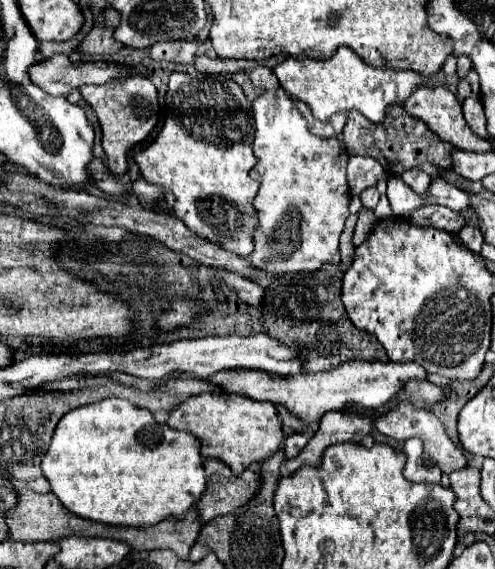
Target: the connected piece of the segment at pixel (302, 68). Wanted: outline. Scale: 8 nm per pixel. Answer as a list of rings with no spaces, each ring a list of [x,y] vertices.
[[[339,48],[329,60],[311,60],[307,56],[289,56],[273,68],[281,88],[295,100],[305,102],[317,120],[329,120],[337,112],[359,110],[371,122],[383,122],[387,108],[401,104],[415,88],[421,86],[421,76],[415,72],[395,72],[391,68],[373,68],[363,62],[351,48]]]

